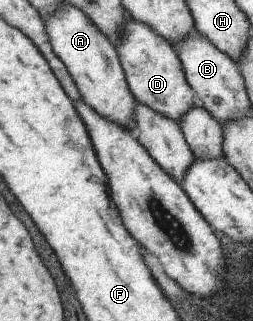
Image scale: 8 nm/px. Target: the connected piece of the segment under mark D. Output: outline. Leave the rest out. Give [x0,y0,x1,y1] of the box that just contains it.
[117,18,198,123]

